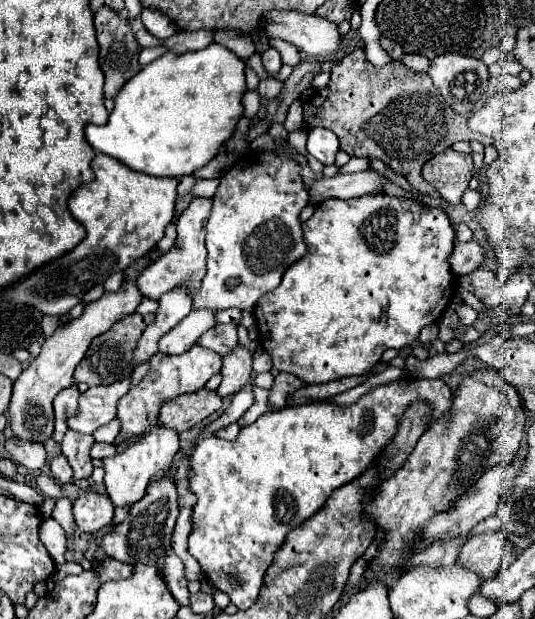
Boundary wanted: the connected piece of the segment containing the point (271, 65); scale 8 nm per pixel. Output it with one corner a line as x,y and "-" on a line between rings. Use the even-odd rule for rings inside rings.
269,47
265,53
263,53
263,65
269,73
277,73
281,69
281,55
277,49

